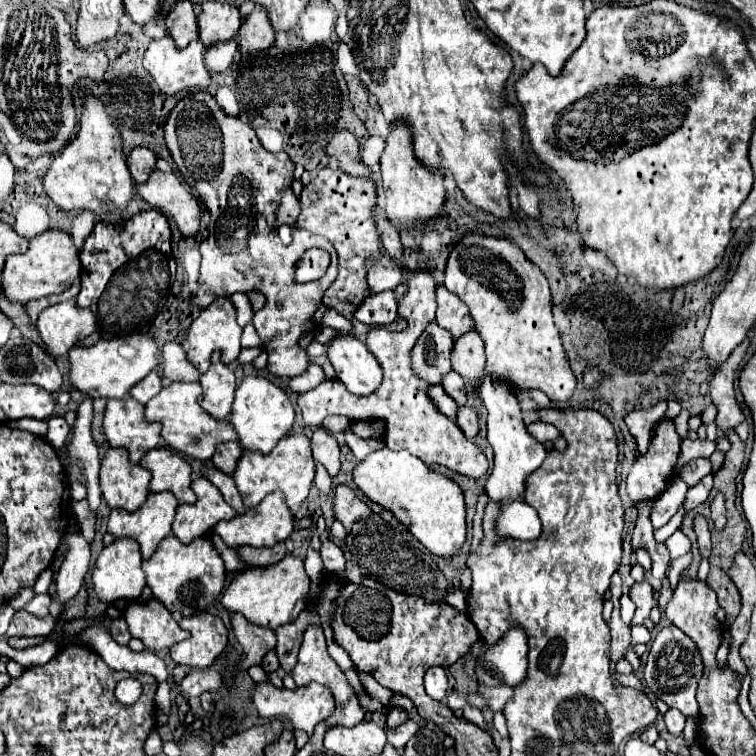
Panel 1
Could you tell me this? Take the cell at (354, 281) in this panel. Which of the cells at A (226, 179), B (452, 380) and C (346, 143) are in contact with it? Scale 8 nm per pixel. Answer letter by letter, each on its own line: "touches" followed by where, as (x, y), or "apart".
A: touches (332, 281)
B: apart
C: touches (357, 176)

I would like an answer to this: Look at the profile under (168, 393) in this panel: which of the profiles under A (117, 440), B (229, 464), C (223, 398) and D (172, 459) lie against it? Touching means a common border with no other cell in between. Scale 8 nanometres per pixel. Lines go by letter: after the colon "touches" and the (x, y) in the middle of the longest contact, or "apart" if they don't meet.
A: touches (154, 422)
B: touches (219, 444)
C: touches (202, 407)
D: touches (173, 450)

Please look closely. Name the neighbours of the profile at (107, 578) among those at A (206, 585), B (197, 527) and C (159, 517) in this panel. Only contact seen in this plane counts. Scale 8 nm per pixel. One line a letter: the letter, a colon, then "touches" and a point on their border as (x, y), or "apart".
A: touches (143, 573)
B: apart
C: touches (135, 541)

